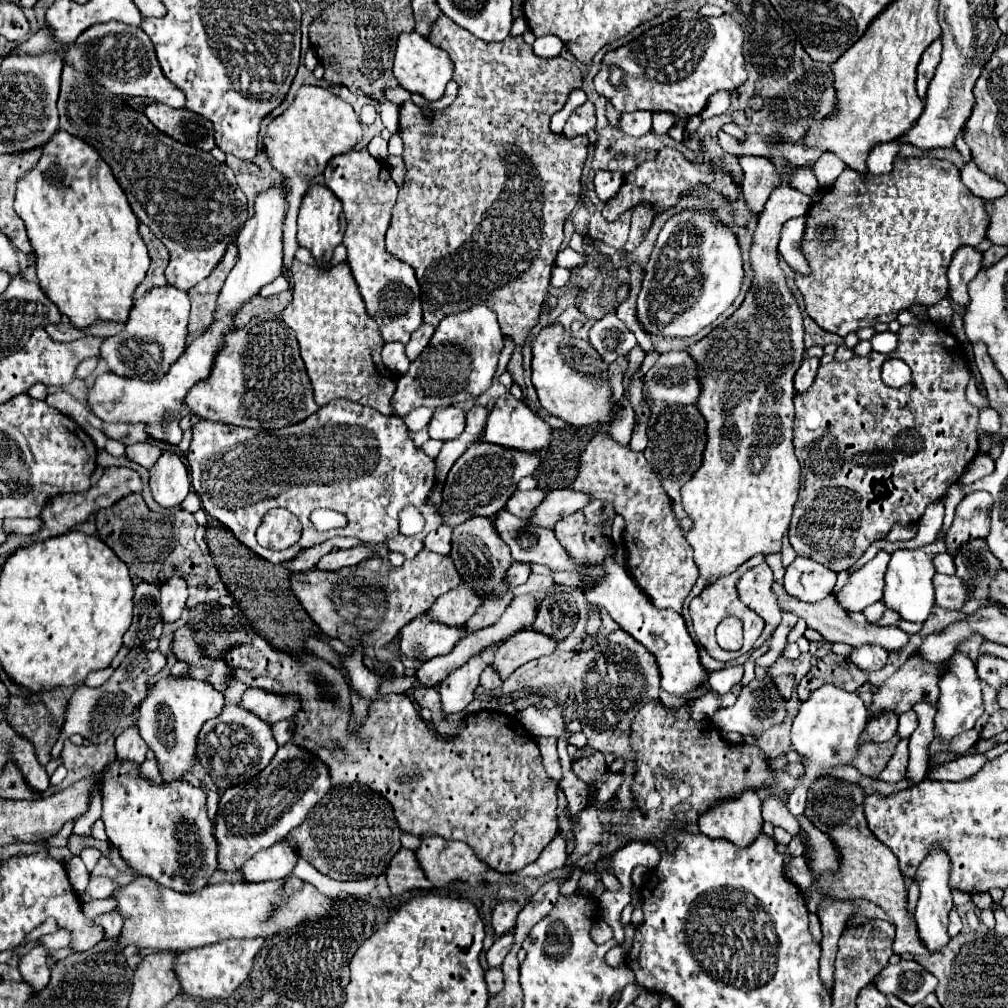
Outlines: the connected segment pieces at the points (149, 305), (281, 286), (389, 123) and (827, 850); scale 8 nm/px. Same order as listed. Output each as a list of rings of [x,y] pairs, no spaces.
[[[170,284],[152,288],[148,294],[144,294],[144,298],[136,300],[134,310],[130,312],[130,318],[124,324],[122,332],[116,336],[108,336],[102,342],[100,356],[108,362],[114,374],[144,380],[162,378],[186,350],[188,310],[190,300],[184,290],[178,290]]]
[[[278,276],[272,284],[268,284],[260,290],[260,296],[274,296],[274,294],[280,294],[284,290],[288,290],[288,280],[284,276]]]
[[[384,100],[380,102],[380,118],[382,118],[382,124],[390,130],[390,132],[396,132],[398,126],[396,126],[396,120],[398,120],[398,108],[396,104]]]
[[[800,816],[798,822],[808,832],[808,838],[810,838],[810,846],[812,846],[810,870],[818,876],[824,874],[824,872],[838,870],[840,856],[838,856],[838,850],[832,844],[832,840],[826,834],[822,834],[820,830],[816,830],[816,826],[812,826],[812,822],[808,822],[808,818]]]

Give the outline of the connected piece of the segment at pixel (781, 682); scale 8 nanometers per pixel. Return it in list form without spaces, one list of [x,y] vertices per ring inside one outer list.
[[[788,674],[788,676],[778,676],[778,678],[774,678],[774,680],[776,680],[776,686],[778,686],[780,694],[788,700],[790,694],[792,694],[792,688],[794,688],[794,676]]]

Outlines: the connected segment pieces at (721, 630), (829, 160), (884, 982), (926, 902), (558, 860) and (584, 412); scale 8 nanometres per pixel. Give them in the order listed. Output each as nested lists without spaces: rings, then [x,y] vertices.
[[[736,616],[724,618],[716,629],[716,640],[719,646],[727,651],[739,650],[743,644],[742,623]]]
[[[826,152],[826,154],[814,164],[816,178],[818,178],[818,182],[824,182],[826,188],[836,182],[836,178],[842,174],[844,168],[846,168],[846,164],[844,164],[838,156],[834,156],[834,154],[830,154],[830,152]]]
[[[900,960],[898,964],[884,966],[874,980],[874,986],[882,994],[892,994],[908,1006],[922,1002],[924,996],[934,992],[936,984],[936,978],[914,960]]]
[[[932,850],[918,868],[916,882],[920,884],[920,900],[918,900],[918,906],[914,912],[918,938],[932,952],[940,952],[950,942],[946,928],[948,928],[948,912],[954,908],[954,904],[952,904],[952,890],[948,886],[948,878],[950,878],[948,856],[942,850]]]
[[[556,834],[556,838],[542,850],[540,858],[534,864],[528,864],[522,872],[512,874],[512,878],[524,878],[524,876],[538,878],[552,870],[564,868],[564,864],[566,864],[566,838],[562,834]]]
[[[554,324],[546,326],[538,334],[532,344],[532,354],[532,382],[544,410],[576,428],[594,426],[598,422],[612,422],[616,418],[618,406],[612,398],[606,362],[590,346],[590,342],[574,338],[560,324]]]

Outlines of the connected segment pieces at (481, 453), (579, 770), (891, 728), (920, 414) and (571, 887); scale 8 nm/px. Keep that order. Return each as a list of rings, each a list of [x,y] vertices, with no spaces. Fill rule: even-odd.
[[[474,444],[468,448],[452,466],[448,472],[444,492],[442,492],[442,508],[440,508],[440,518],[448,526],[458,526],[464,520],[470,520],[474,516],[492,516],[500,512],[508,498],[516,492],[518,482],[524,476],[530,476],[540,462],[538,454],[524,454],[518,450],[506,450],[504,446],[496,444]]]
[[[594,752],[590,756],[582,756],[572,762],[572,770],[578,777],[578,780],[586,782],[588,786],[606,772],[606,760],[600,752]]]
[[[882,714],[880,718],[872,718],[864,728],[864,738],[860,738],[860,746],[866,742],[888,742],[898,726],[896,714]]]
[[[912,306],[910,310],[914,316],[918,316],[924,324],[922,326],[902,326],[900,332],[898,332],[898,348],[890,354],[878,354],[878,352],[872,352],[870,356],[866,358],[860,358],[860,356],[854,356],[852,360],[848,362],[836,362],[832,360],[830,364],[824,364],[820,366],[818,370],[818,376],[814,380],[814,384],[810,386],[808,392],[804,394],[798,394],[794,398],[794,406],[796,406],[796,422],[794,422],[794,450],[796,450],[796,458],[800,462],[800,468],[802,468],[802,476],[800,476],[800,498],[794,506],[794,514],[792,514],[792,522],[790,522],[790,532],[788,532],[788,538],[790,538],[790,544],[792,548],[796,550],[798,556],[806,556],[806,558],[814,558],[814,562],[834,570],[834,572],[840,572],[840,570],[846,570],[850,568],[864,552],[866,548],[876,542],[876,540],[882,540],[890,528],[894,524],[902,524],[902,526],[910,526],[910,524],[916,524],[922,514],[924,514],[924,508],[930,504],[930,502],[936,502],[940,500],[946,490],[950,488],[950,484],[954,484],[966,470],[966,466],[972,462],[972,458],[976,456],[978,452],[978,436],[976,436],[976,424],[978,424],[978,408],[972,406],[968,400],[966,400],[966,384],[970,380],[970,370],[966,366],[966,360],[962,356],[962,352],[956,348],[956,342],[946,344],[946,334],[944,334],[944,340],[942,340],[942,330],[936,328],[930,318],[928,318],[928,312],[926,308],[922,306]],[[892,358],[900,358],[904,360],[910,370],[912,370],[912,380],[902,386],[902,388],[890,388],[882,382],[880,378],[880,370],[882,370],[882,364],[886,360],[892,360]]]
[[[576,869],[570,876],[570,878],[561,886],[560,895],[569,896],[576,892],[578,881],[583,874],[582,869]]]

